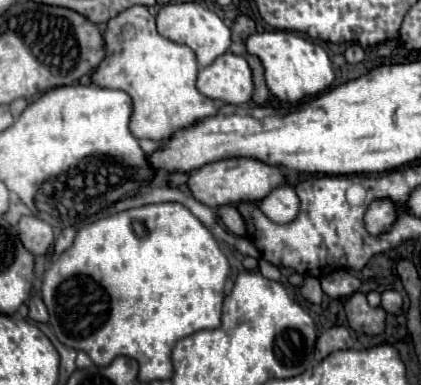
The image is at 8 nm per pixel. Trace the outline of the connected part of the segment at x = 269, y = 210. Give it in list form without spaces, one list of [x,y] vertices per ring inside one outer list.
[[[285,185],[285,187],[277,187],[273,195],[267,195],[259,203],[259,207],[273,223],[289,223],[299,213],[299,197],[297,193],[293,193],[293,187]]]

